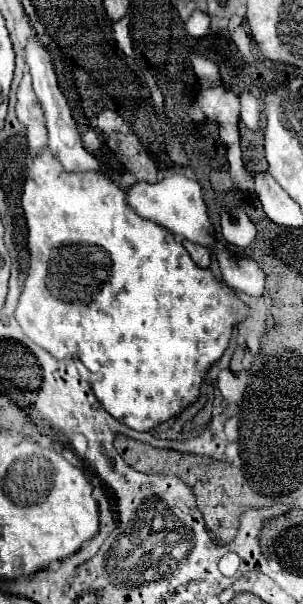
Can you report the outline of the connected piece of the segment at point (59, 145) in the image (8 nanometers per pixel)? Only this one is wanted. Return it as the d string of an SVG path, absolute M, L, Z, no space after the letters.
M30 37L26 41L26 63L30 65L30 75L32 75L32 85L34 85L34 93L42 103L42 109L46 113L46 127L48 127L48 147L52 149L52 153L56 155L56 159L64 165L66 171L100 171L98 161L94 159L94 155L90 155L80 139L80 131L76 127L76 121L72 117L70 105L66 101L66 97L60 93L58 83L56 83L56 73L50 61L48 51L44 49L44 45L36 39Z

